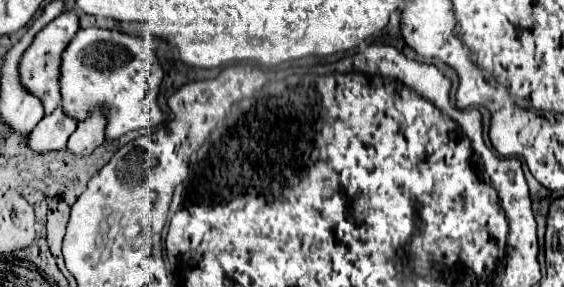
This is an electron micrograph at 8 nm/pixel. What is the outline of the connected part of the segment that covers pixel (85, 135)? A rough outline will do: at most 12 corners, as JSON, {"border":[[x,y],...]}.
{"border":[[93,108],[67,148],[89,154],[105,140],[105,108]]}

